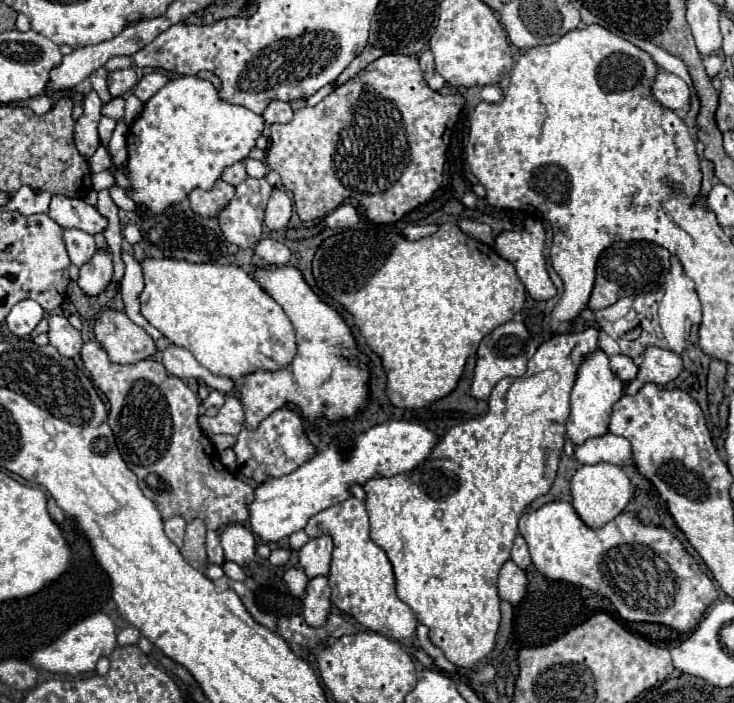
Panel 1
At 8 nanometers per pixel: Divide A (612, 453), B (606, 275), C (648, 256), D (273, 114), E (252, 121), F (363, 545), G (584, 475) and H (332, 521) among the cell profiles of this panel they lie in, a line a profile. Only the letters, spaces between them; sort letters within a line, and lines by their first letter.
A
B C
D
E
F H
G

